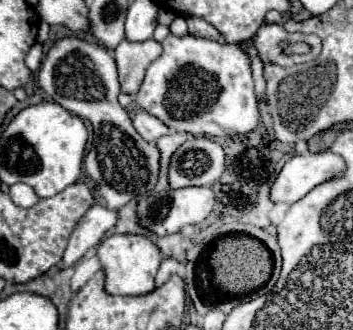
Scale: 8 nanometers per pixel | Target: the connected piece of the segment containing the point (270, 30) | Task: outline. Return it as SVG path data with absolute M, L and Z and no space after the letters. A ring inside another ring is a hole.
M279 24L261 26L259 32L255 34L255 40L249 40L249 42L257 46L263 60L273 60L275 64L281 64L281 66L293 66L293 64L311 62L321 52L321 40L317 36L313 36L313 34L289 34ZM281 42L289 42L289 44L307 42L311 46L311 52L305 54L305 56L285 54L283 48L281 48Z

